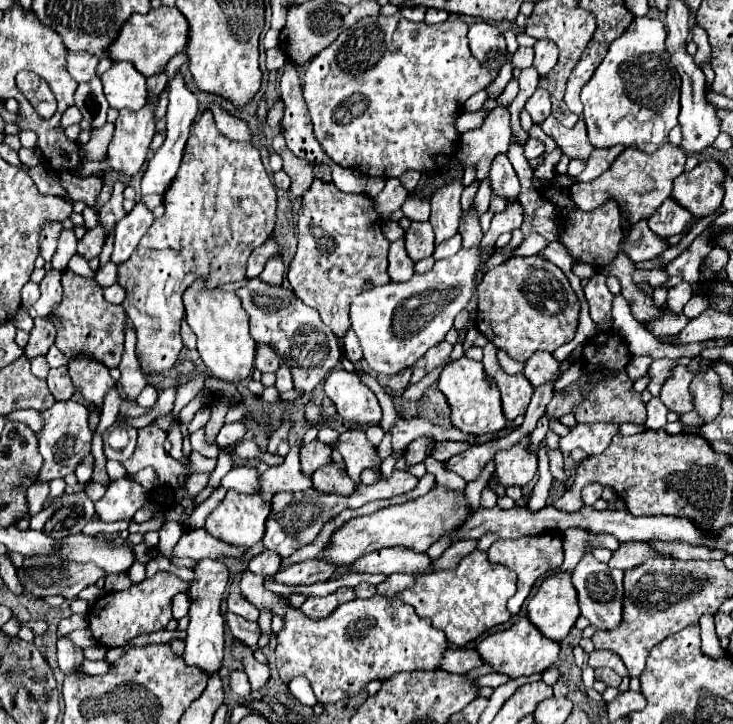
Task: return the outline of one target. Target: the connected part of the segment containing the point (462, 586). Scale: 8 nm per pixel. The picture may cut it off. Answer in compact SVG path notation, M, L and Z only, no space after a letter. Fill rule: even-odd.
M474 549L460 561L456 569L426 573L416 581L412 589L402 591L396 597L412 605L420 617L430 619L436 629L442 629L450 643L454 643L456 647L464 647L490 627L506 623L510 619L506 601L514 593L516 593L516 573L512 573L504 565L490 563L484 551Z

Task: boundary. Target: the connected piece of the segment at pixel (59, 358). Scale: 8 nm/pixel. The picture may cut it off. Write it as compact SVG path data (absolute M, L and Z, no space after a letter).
M56 345L50 347L46 359L48 359L50 367L60 367L60 365L66 365L66 363L68 363L68 359L64 357L64 353L60 353L60 349L56 349Z

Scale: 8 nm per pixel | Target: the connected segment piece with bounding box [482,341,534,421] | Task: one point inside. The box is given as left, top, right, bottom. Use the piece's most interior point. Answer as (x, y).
(516, 392)

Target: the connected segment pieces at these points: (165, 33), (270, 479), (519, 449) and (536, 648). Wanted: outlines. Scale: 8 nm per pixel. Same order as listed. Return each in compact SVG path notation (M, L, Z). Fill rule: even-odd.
M162 5L160 9L150 9L150 13L146 15L130 17L128 25L124 25L124 29L120 31L116 45L112 45L110 57L114 61L132 61L140 73L152 77L156 73L162 73L174 55L184 53L188 41L190 41L190 27L186 17L176 7Z
M292 447L286 455L282 465L268 467L260 475L260 489L266 499L278 491L306 491L312 487L310 477L304 477L300 473L300 461L298 461L298 447Z
M524 439L520 445L514 445L508 451L500 451L496 453L496 483L502 485L504 489L508 487L524 487L526 483L530 483L536 475L536 455L528 453L528 439Z
M520 617L512 627L488 635L486 639L482 639L478 643L476 649L482 655L482 659L494 667L494 671L506 673L512 679L522 677L522 675L542 673L548 667L552 667L554 663L558 663L558 657L560 657L560 643L552 641L552 639L546 639L538 631L538 627L532 625L532 621L528 617Z

